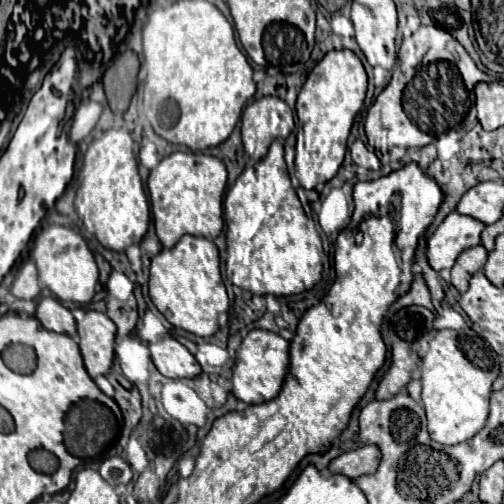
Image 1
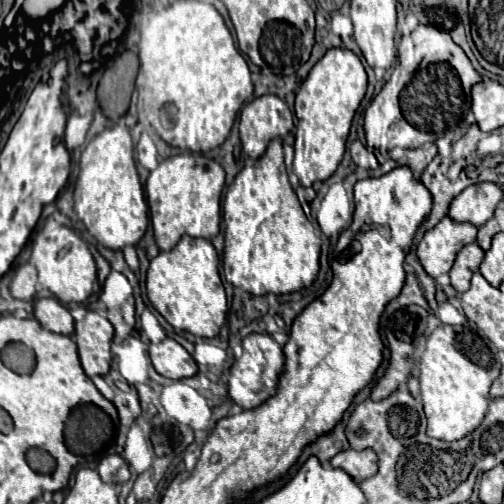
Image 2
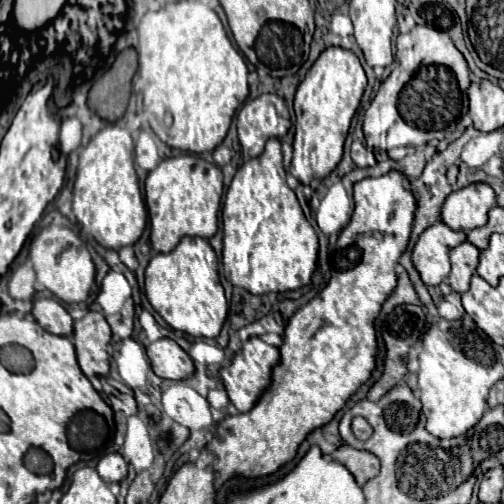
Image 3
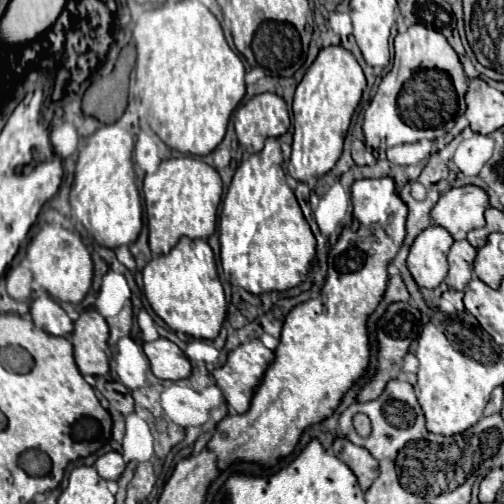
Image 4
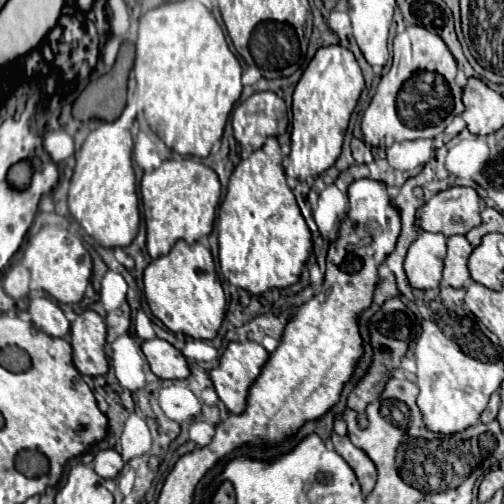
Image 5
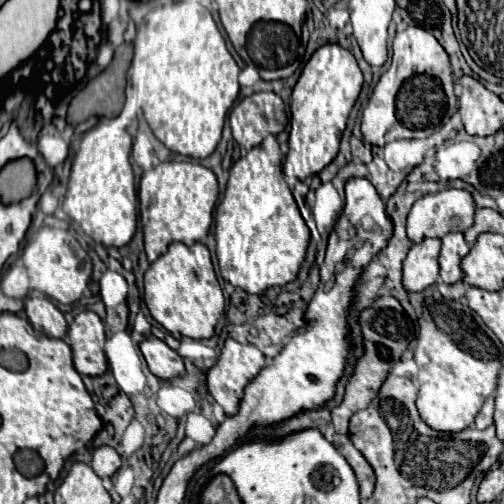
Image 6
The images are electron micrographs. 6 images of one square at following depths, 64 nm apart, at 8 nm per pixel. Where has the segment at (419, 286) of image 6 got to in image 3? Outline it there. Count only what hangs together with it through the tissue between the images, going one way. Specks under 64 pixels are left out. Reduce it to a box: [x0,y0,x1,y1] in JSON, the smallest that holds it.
[412,220,464,286]

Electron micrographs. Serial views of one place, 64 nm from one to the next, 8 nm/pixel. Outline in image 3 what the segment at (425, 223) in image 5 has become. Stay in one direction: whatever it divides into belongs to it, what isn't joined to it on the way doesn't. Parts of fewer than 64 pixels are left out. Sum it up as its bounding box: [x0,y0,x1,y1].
[442,184,496,230]

